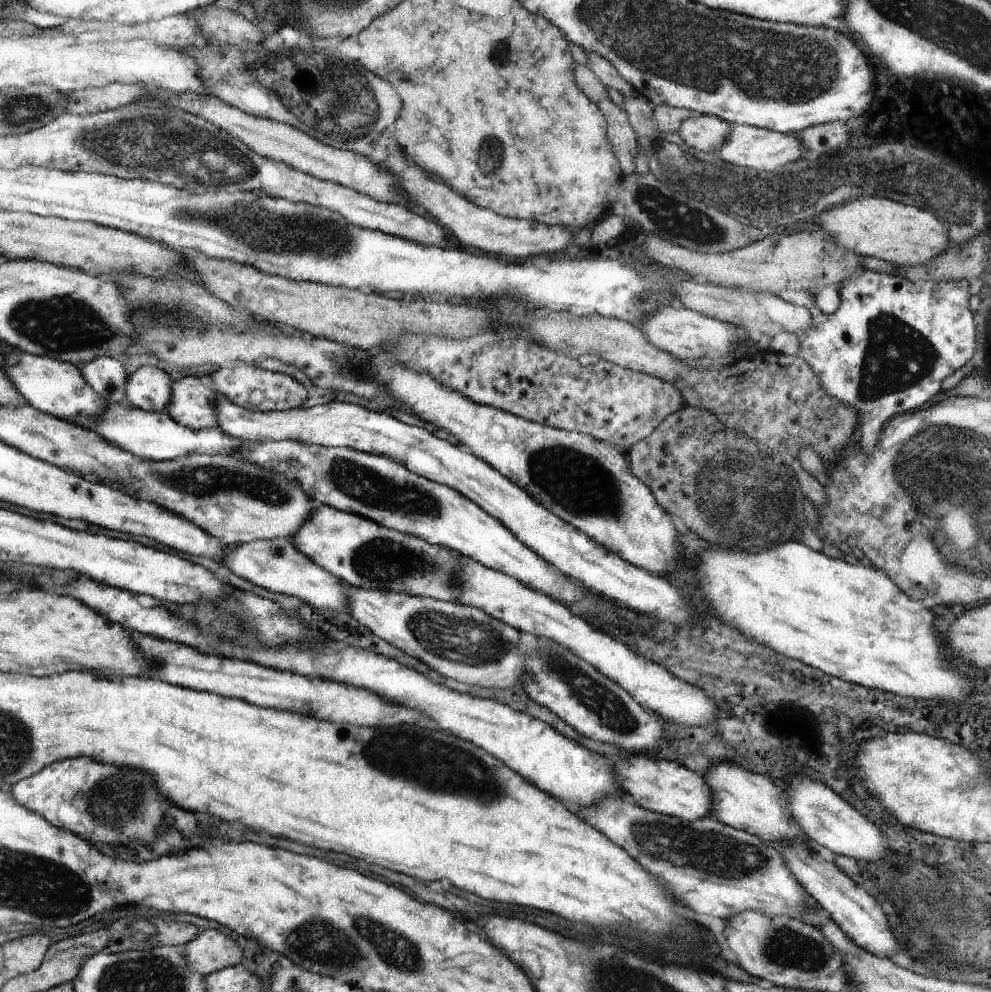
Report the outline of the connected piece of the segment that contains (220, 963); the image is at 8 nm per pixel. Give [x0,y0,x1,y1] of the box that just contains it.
[180,929,242,976]

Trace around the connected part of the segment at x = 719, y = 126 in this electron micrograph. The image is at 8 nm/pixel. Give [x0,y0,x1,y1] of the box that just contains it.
[677,115,732,151]

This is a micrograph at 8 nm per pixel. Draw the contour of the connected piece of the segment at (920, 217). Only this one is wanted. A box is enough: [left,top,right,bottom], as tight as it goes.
[816,197,949,267]

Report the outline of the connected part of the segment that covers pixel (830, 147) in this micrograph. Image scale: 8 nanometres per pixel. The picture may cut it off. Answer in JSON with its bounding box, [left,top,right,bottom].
[794,122,848,156]

